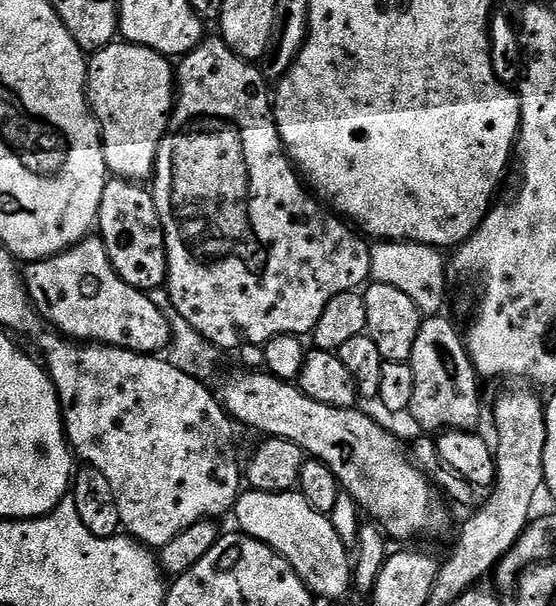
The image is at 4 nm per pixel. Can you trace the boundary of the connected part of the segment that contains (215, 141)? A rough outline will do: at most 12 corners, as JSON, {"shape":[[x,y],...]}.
{"shape":[[183,56],[154,198],[178,313],[311,336],[372,247],[306,190],[259,66]]}

